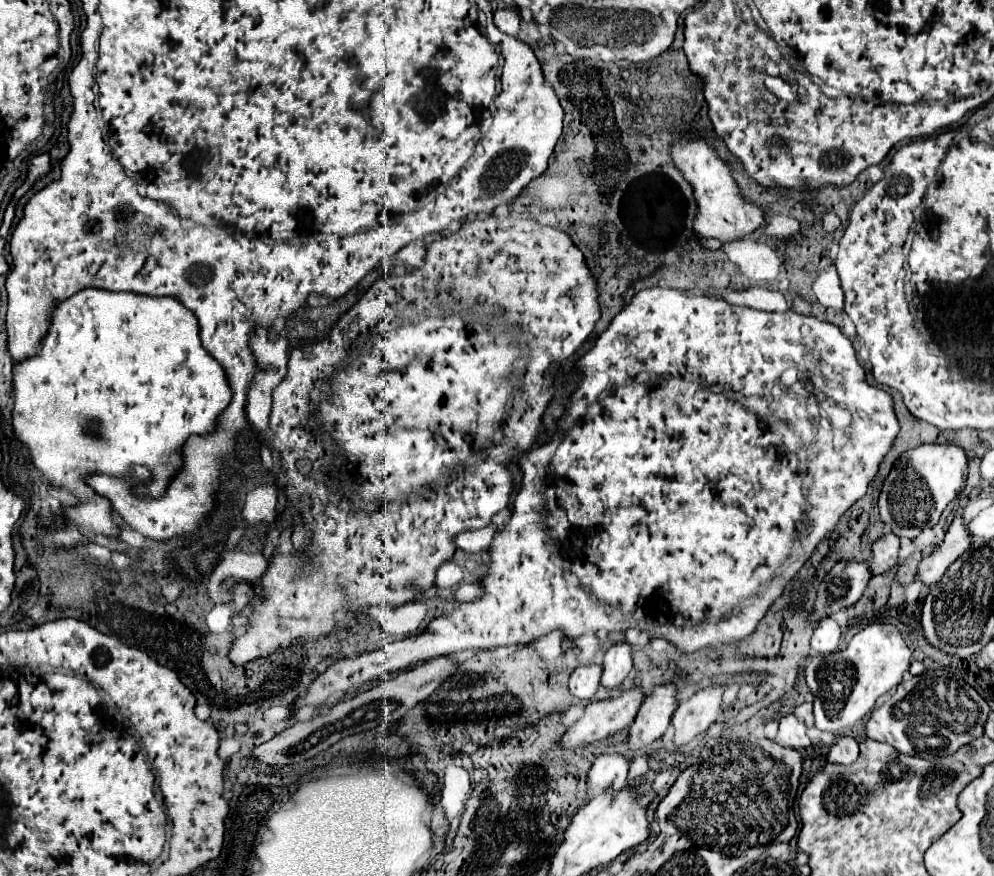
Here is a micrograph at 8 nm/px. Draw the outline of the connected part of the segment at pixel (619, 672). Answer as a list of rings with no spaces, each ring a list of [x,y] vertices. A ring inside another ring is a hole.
[[[618,643],[610,647],[604,655],[604,669],[600,685],[604,689],[616,689],[622,685],[624,677],[632,669],[632,649],[626,643]]]

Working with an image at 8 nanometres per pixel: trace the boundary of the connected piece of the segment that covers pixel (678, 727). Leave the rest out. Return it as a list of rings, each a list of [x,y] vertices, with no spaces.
[[[708,687],[696,691],[688,701],[682,701],[674,715],[672,715],[672,727],[674,727],[674,745],[682,747],[690,743],[696,735],[704,733],[716,719],[718,707],[722,701],[720,687]]]

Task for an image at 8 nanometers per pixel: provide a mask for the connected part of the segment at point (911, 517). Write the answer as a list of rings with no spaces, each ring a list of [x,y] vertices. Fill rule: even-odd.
[[[920,445],[906,451],[890,471],[880,493],[880,519],[898,537],[914,539],[926,527],[934,527],[944,507],[962,491],[968,473],[968,457],[956,445]]]

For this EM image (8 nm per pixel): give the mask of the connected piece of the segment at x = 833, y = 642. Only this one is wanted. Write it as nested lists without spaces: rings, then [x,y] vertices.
[[[828,617],[822,619],[814,629],[810,647],[812,651],[816,651],[816,655],[830,655],[838,649],[838,639],[840,639],[840,625]]]

